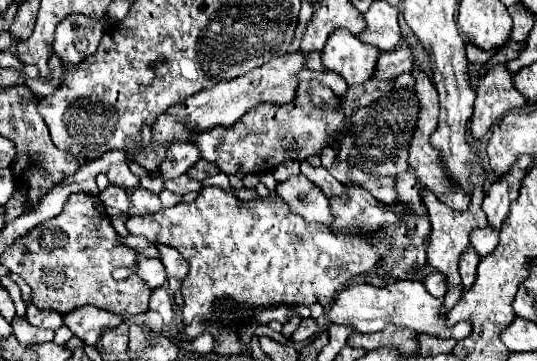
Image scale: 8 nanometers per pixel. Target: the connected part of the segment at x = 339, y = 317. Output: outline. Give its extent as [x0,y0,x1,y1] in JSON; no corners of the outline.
[321,280,473,340]

